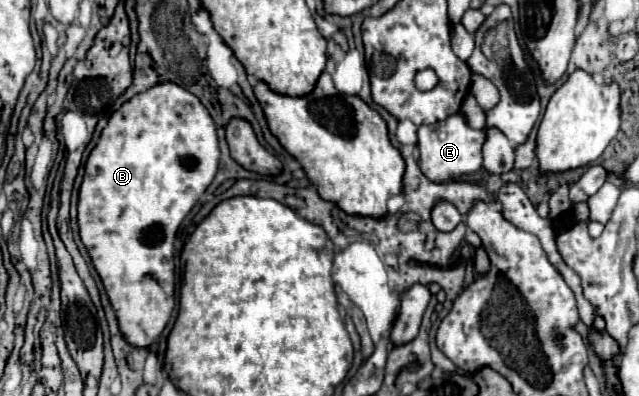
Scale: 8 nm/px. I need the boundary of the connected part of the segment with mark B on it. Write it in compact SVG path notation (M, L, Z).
M171 81L157 83L125 101L109 117L85 163L77 201L79 235L117 311L121 331L137 347L151 347L171 317L175 305L173 241L185 215L211 185L217 165L217 127L209 111L193 93Z

